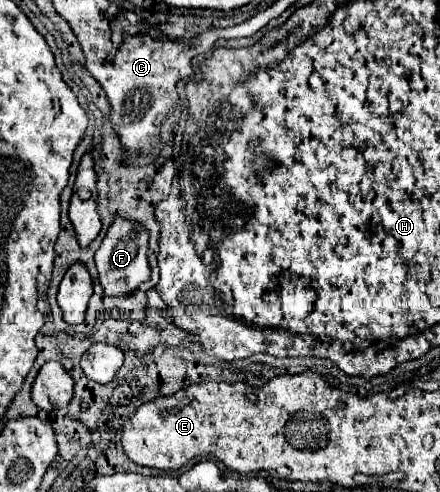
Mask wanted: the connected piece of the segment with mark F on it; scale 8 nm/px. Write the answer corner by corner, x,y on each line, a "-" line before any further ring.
115,219
101,243
95,251
95,265
99,271
99,283
103,293
109,297
123,297
133,293
141,283
149,281
151,269
147,263
147,231
139,227
139,223
127,223
127,219

